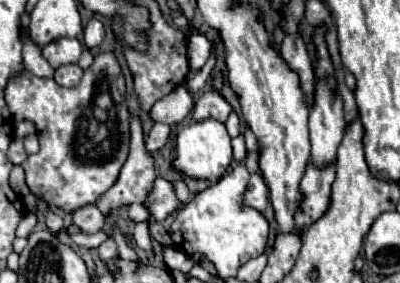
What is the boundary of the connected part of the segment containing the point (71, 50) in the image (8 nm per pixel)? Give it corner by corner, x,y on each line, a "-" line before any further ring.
62,37
62,39
52,41
52,43
48,43
48,45
42,47
44,59
46,59
54,69
58,69
60,65
78,63
80,53
82,53
82,43
80,43
78,39
68,39
68,37

